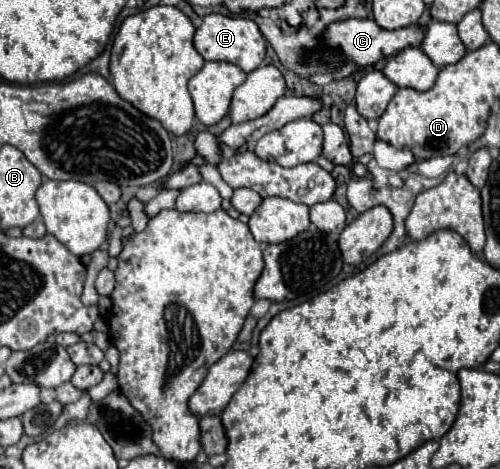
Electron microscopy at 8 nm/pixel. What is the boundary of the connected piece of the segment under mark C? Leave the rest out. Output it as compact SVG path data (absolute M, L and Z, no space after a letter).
M372 19L338 21L338 23L328 25L326 33L324 33L324 45L328 49L342 49L346 61L356 63L356 71L364 69L364 67L368 67L368 65L372 65L380 59L392 57L392 55L396 55L398 51L402 51L410 45L420 45L422 39L424 39L424 27L420 27L420 25L408 25L408 27L402 27L402 29L388 31L388 29L378 27L376 21L372 21Z

